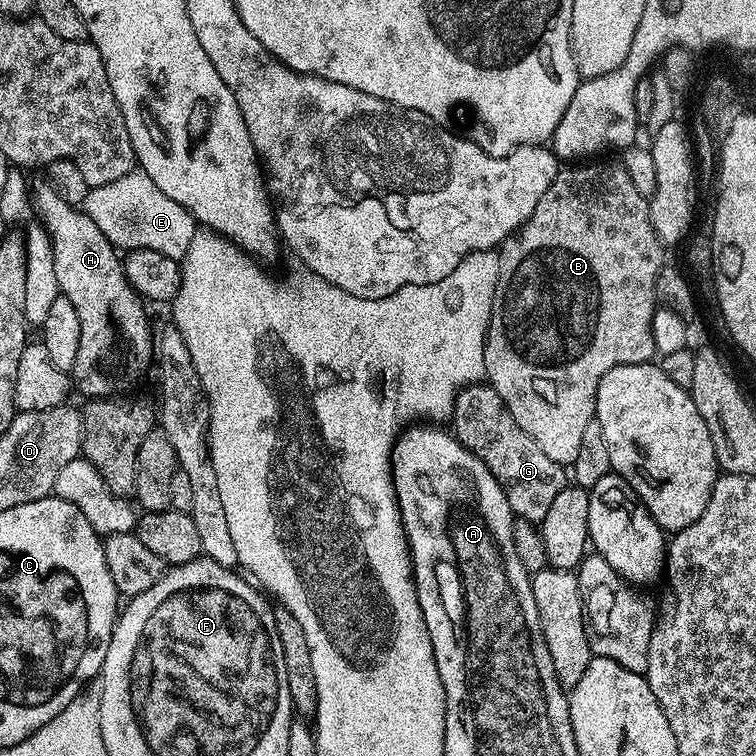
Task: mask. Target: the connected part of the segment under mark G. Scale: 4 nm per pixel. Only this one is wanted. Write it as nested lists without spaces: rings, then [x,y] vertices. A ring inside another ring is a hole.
[[[487,382],[470,384],[457,392],[452,420],[454,425],[456,424],[456,439],[465,444],[488,467],[490,474],[494,474],[510,502],[513,513],[519,519],[539,525],[550,511],[554,497],[566,487],[565,465],[554,462],[554,458],[547,456],[546,450],[542,450],[542,446],[538,446],[538,442],[530,438],[530,434],[526,434],[526,430],[522,430],[518,422],[514,422],[498,390],[494,390]]]

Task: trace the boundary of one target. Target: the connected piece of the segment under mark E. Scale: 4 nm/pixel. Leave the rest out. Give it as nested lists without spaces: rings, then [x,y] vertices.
[[[138,168],[115,182],[91,188],[80,206],[111,244],[126,252],[138,248],[156,249],[182,262],[198,231],[192,213],[165,194],[148,173]]]

